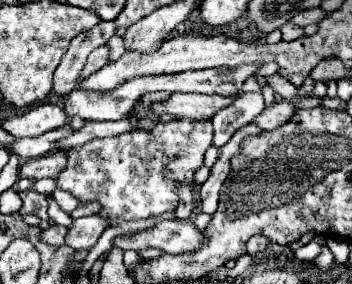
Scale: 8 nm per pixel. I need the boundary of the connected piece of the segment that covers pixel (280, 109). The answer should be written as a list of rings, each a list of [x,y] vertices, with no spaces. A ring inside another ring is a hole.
[[[276,100],[272,106],[268,106],[260,116],[256,116],[252,120],[252,124],[256,124],[260,130],[274,130],[278,126],[282,126],[294,110],[294,102],[292,100]]]

